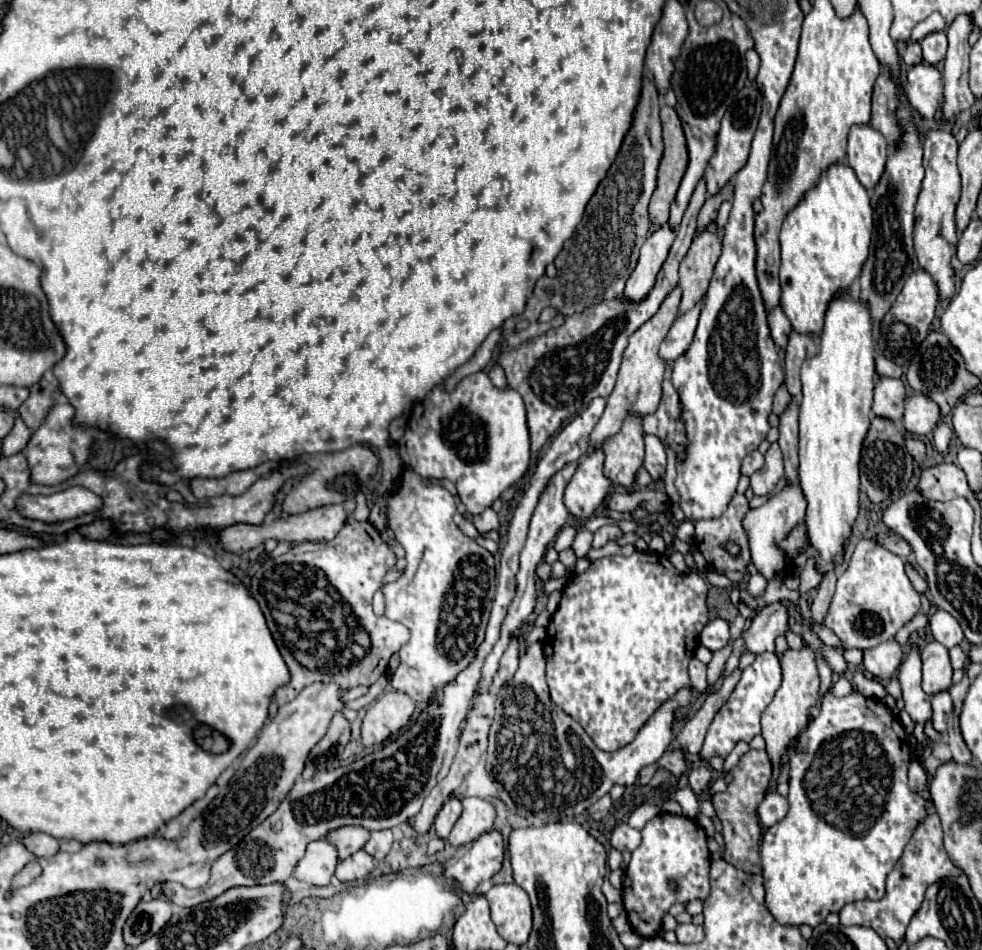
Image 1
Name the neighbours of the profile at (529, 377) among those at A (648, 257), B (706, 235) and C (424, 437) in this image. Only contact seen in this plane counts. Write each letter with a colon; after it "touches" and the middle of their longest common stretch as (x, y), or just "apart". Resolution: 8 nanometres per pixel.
A: touches (656, 275)
B: touches (683, 258)
C: touches (526, 416)

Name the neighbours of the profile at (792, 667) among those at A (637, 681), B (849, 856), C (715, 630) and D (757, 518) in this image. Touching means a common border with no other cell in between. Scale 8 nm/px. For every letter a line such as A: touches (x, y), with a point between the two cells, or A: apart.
A: apart
B: touches (800, 732)
C: apart
D: apart

